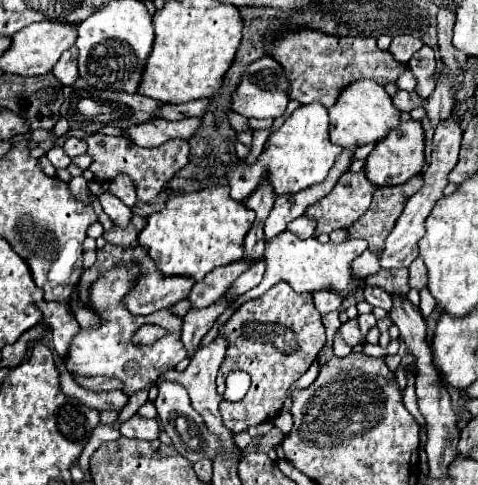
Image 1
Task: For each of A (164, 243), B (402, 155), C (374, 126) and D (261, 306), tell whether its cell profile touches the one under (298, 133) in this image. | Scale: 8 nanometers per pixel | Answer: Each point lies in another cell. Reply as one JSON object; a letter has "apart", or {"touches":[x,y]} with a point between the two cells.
{"A":{"touches":[232,197]},"B":"apart","C":{"touches":[329,130]},"D":"apart"}

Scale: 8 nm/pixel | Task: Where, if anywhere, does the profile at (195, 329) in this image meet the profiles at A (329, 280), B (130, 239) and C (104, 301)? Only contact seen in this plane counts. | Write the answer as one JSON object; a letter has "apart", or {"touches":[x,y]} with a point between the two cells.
{"A":{"touches":[213,324]},"B":"apart","C":{"touches":[180,338]}}

